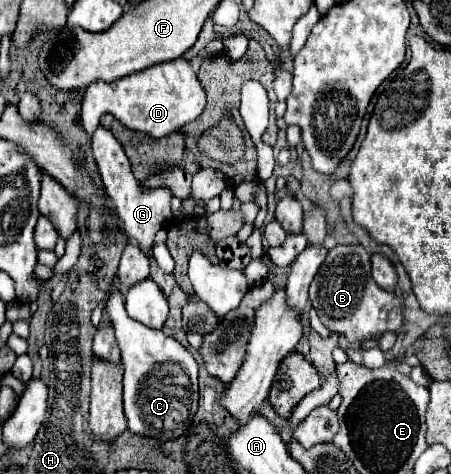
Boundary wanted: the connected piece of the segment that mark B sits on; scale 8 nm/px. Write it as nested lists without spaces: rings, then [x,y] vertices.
[[[336,245],[328,251],[314,281],[310,283],[310,303],[332,333],[342,335],[350,345],[362,345],[364,341],[380,339],[386,331],[398,331],[402,327],[402,303],[392,293],[396,287],[398,275],[384,255],[372,255],[370,275],[370,255],[362,245]]]

